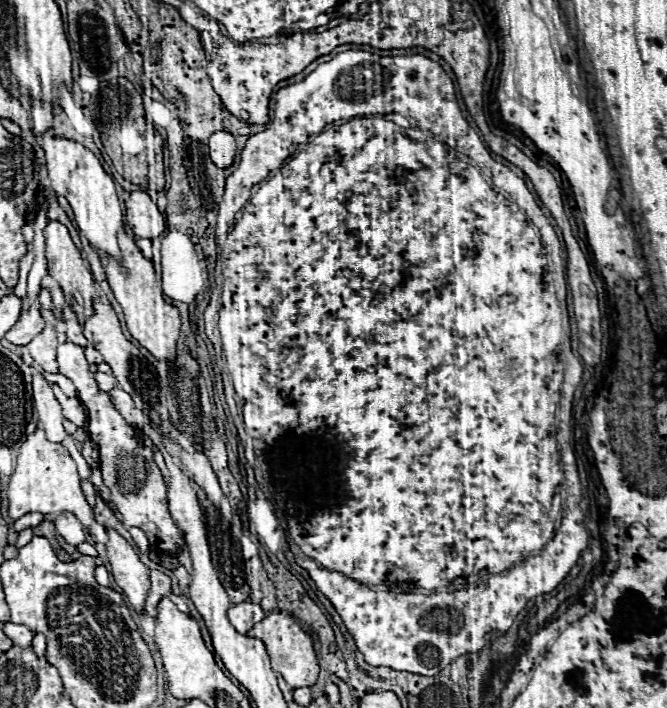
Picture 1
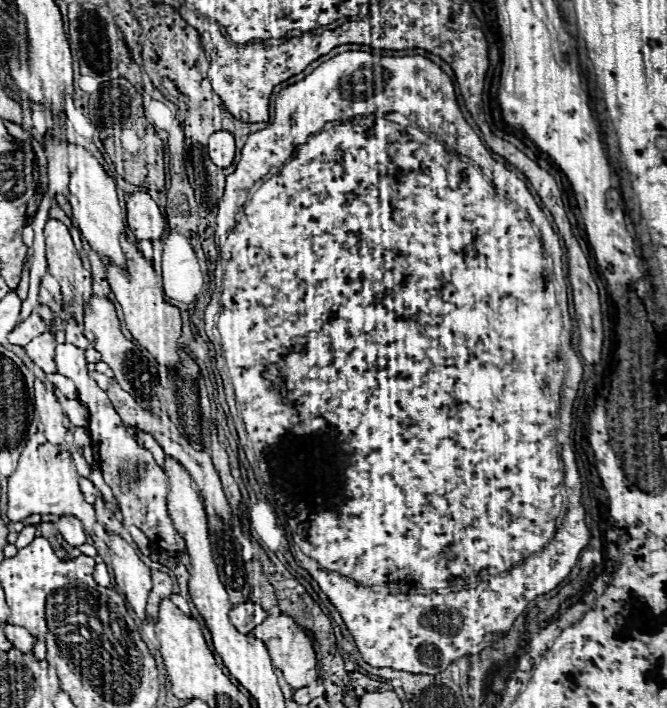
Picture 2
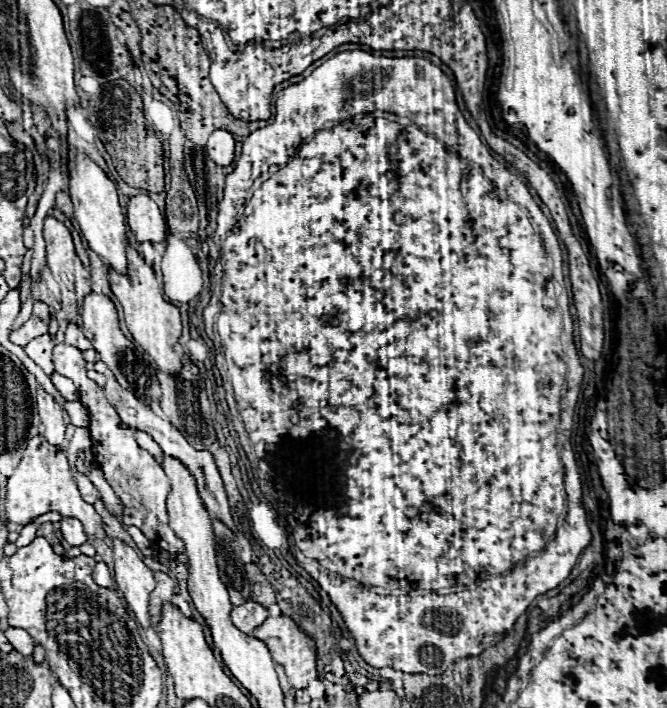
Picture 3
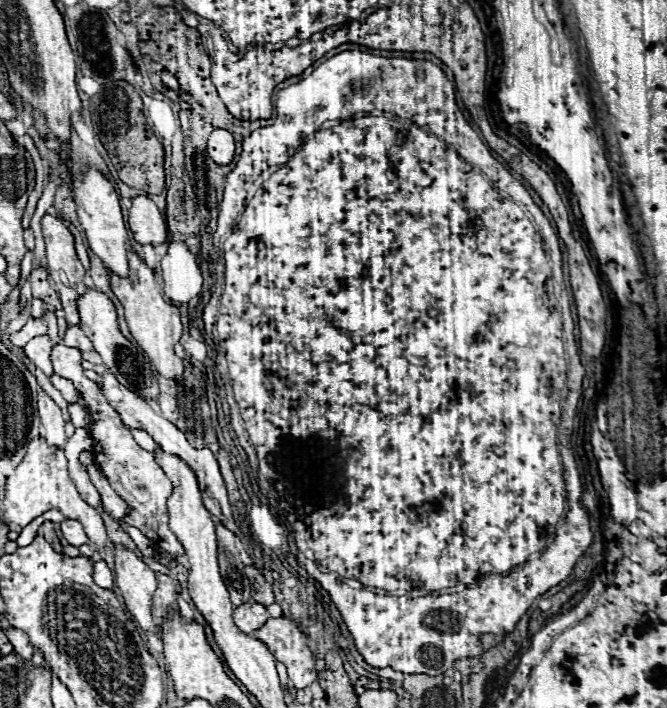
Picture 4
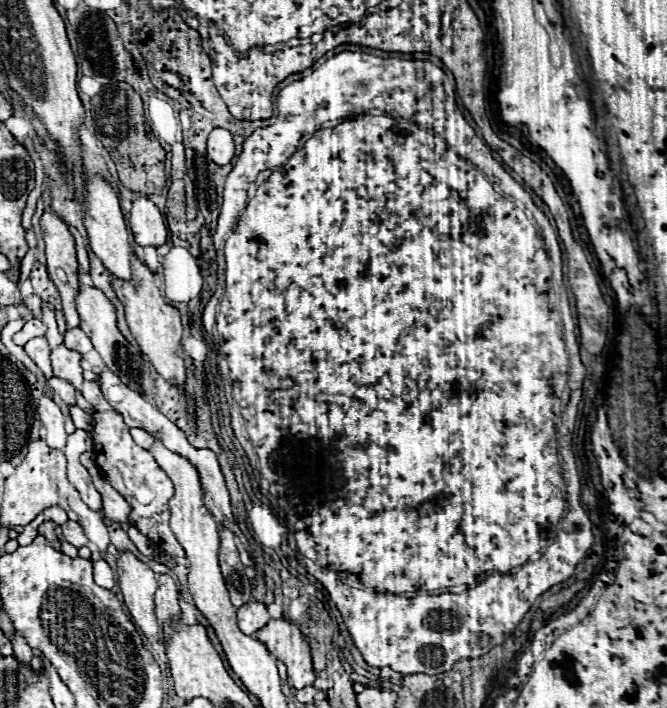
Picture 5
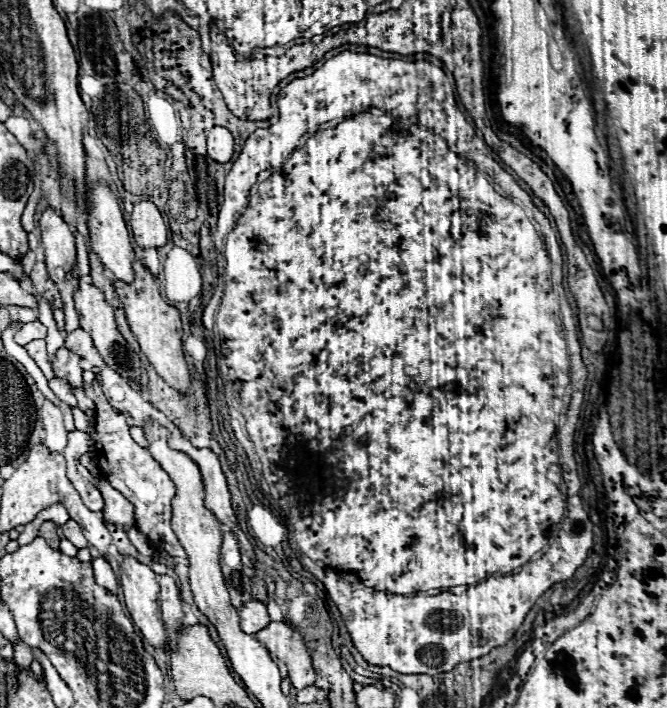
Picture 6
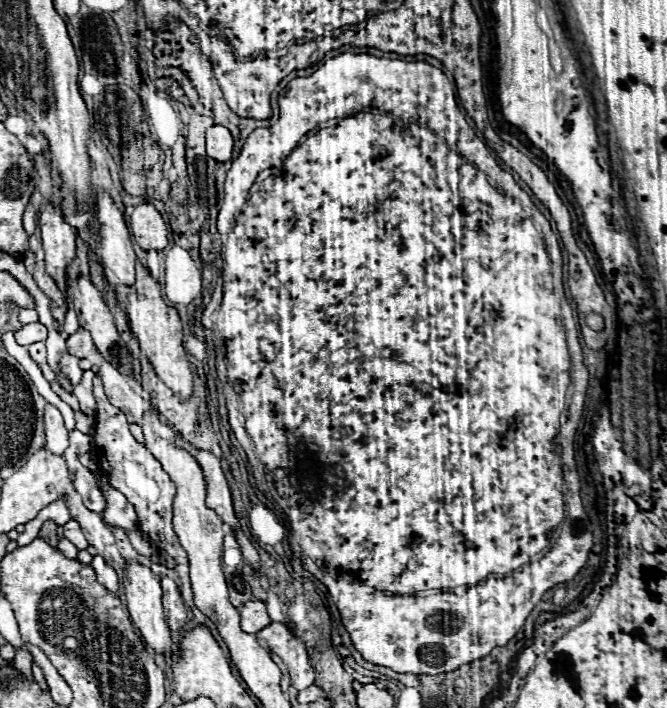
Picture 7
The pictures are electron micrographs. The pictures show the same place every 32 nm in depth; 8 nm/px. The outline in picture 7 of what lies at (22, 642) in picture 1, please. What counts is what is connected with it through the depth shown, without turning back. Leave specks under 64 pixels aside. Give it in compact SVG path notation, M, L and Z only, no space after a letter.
M22 646L22 648L16 650L16 656L14 656L12 664L18 668L20 674L24 674L26 678L32 678L32 670L30 670L30 666L32 666L32 656L30 656L30 652L28 652L26 646Z

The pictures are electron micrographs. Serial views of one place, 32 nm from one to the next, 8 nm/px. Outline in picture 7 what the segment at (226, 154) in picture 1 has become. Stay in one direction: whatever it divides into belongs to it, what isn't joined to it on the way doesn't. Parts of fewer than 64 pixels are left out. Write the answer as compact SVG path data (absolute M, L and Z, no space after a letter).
M216 124L206 130L206 150L208 150L208 156L214 158L216 162L230 160L232 146L234 146L234 140L228 128Z

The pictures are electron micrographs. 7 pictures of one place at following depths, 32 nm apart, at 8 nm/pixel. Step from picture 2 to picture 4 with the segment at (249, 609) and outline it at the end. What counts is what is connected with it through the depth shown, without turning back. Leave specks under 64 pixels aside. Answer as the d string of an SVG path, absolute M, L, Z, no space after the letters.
M250 600L250 602L242 604L242 606L238 606L238 608L234 610L232 618L234 618L234 624L236 624L244 634L250 634L250 632L258 630L258 628L270 618L270 614L266 612L266 608L264 608L262 604Z

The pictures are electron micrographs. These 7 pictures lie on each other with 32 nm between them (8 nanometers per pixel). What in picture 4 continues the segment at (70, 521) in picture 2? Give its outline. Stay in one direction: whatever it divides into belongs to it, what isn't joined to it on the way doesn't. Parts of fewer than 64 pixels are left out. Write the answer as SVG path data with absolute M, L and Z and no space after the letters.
M64 520L60 524L60 530L62 530L62 534L64 534L64 538L68 540L70 546L82 546L82 544L88 542L88 538L82 530L82 524L78 520Z

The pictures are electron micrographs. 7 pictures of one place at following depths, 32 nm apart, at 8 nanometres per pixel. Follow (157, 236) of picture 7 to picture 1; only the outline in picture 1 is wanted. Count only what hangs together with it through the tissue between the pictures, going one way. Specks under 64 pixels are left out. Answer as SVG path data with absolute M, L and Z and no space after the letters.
M142 190L130 192L126 198L126 222L138 238L150 240L158 238L166 228L164 216L156 208L156 202L152 202L152 198Z

